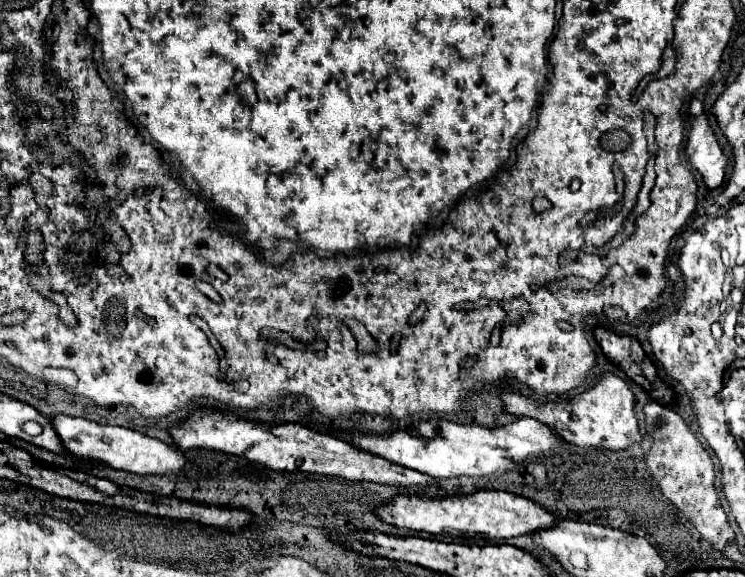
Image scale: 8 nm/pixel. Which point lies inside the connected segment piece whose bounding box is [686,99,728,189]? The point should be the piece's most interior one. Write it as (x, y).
(702, 149)

